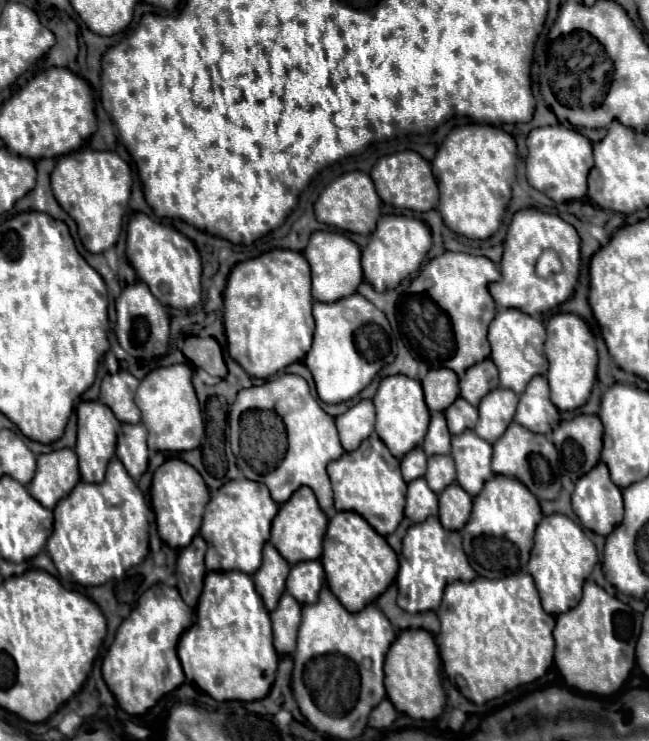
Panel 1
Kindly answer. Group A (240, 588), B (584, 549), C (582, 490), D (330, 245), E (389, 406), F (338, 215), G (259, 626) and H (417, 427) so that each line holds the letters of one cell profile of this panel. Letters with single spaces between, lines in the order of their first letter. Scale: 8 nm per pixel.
A G
B
C
D
E H
F

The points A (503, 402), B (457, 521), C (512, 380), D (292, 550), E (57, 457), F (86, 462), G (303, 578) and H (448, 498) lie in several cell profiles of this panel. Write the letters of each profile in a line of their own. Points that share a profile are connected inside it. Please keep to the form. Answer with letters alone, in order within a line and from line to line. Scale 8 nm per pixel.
A
B H
C
D
E
F
G

